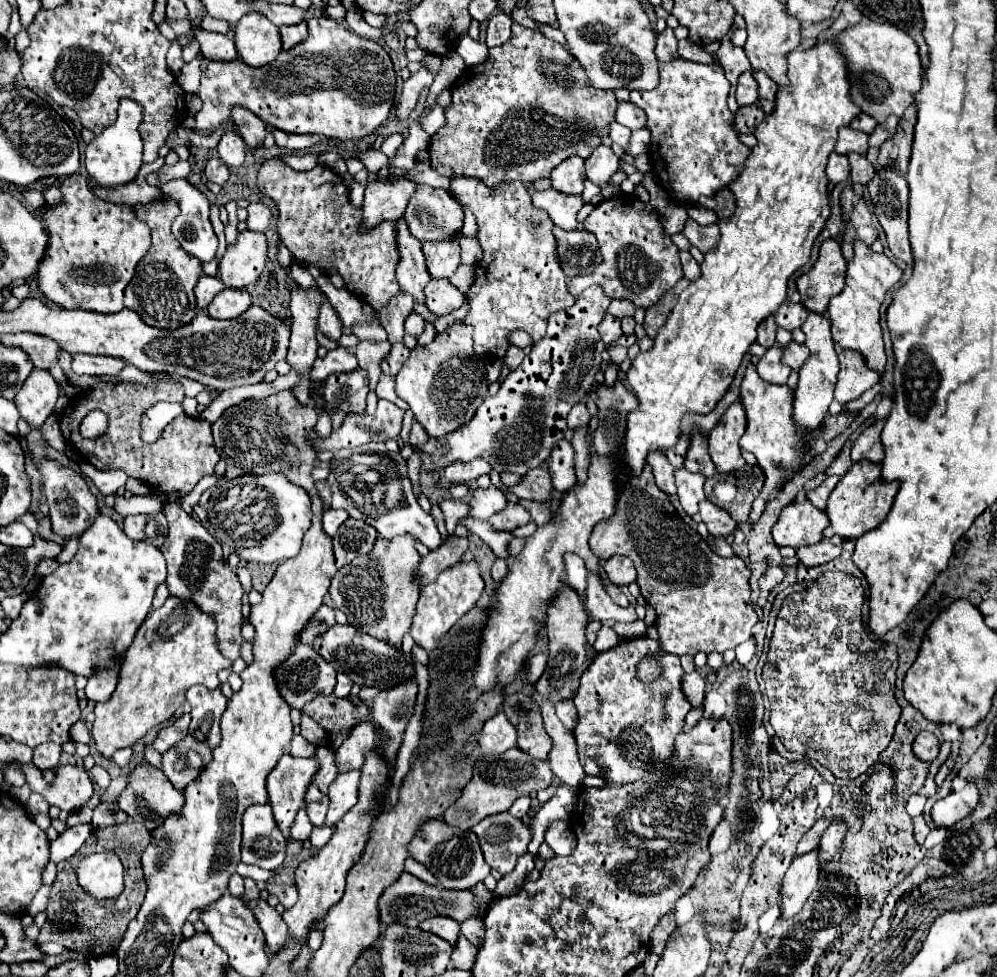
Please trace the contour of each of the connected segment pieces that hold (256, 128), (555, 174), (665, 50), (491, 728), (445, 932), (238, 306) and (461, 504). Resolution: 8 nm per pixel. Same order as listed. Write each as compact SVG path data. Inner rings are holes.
M232 107L232 123L238 127L242 139L250 149L258 147L266 137L266 125L244 107Z
M568 157L552 169L550 187L566 195L582 195L584 189L584 159Z
M666 27L662 33L658 33L658 41L656 41L656 57L658 61L672 61L678 57L676 53L676 37L672 33L670 27Z
M500 711L484 723L478 741L482 753L504 753L516 745L516 729Z
M432 917L432 919L426 919L424 923L420 923L420 929L442 937L452 947L456 945L456 941L460 937L460 925L454 919L450 919L450 917Z
M226 287L208 305L208 315L212 319L234 319L242 315L250 305L252 305L252 297L248 291Z
M444 499L440 503L440 509L444 513L448 533L452 533L456 529L456 523L458 523L460 517L466 517L468 515L468 503L466 501L460 501L460 499Z

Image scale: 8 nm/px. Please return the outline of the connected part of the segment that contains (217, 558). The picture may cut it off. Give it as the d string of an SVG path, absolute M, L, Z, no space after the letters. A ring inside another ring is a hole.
M164 495L162 511L168 521L168 537L160 551L166 557L168 565L168 579L170 579L170 595L184 597L194 601L202 611L214 615L216 619L216 637L218 649L228 659L236 661L240 657L242 645L242 585L238 575L224 563L220 543L202 527L198 519L192 519L180 505L180 495Z

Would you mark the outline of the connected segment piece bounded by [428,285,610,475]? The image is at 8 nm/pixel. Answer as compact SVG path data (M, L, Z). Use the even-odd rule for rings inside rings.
M592 285L572 307L552 313L544 339L534 343L532 353L524 357L520 367L510 371L500 391L496 395L486 395L476 415L464 423L464 427L436 439L434 451L428 455L432 469L444 471L456 461L468 463L476 457L486 459L492 471L498 473L510 471L526 475L530 469L540 467L548 459L552 447L564 439L568 431L568 411L576 403L586 401L586 395L594 387L594 375L600 371L602 351L606 349L596 327L606 315L608 305L610 299L604 295L602 287Z

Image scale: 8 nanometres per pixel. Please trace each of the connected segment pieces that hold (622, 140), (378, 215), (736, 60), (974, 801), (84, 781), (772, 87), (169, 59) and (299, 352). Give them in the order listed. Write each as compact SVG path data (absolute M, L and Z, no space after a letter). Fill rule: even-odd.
M610 123L610 139L614 141L614 143L618 143L618 145L622 145L622 147L628 147L628 143L630 143L630 133L632 131L628 131L624 125L620 125L620 123Z
M390 177L372 179L364 195L364 229L376 227L380 221L400 219L416 187L418 187L416 183L404 179L398 181Z
M733 24L730 33L722 39L720 49L716 51L716 59L718 59L720 67L724 69L724 75L730 79L730 85L732 85L732 87L736 87L738 77L740 77L744 71L750 71L750 63L748 63L748 57L746 57L744 49L732 45L732 41L730 41L732 31L736 31L736 29L737 26Z
M968 783L962 791L950 793L948 797L934 803L934 807L930 811L932 821L938 827L952 827L958 819L968 817L972 813L972 809L978 805L978 801L980 801L980 793L978 793L976 785Z
M14 763L26 775L26 783L30 785L30 789L34 793L40 793L50 805L56 805L62 811L78 811L92 797L94 787L86 769L80 769L76 765L58 765L54 771L54 779L48 783L34 763Z
M752 71L752 77L758 83L758 95L760 95L760 107L762 107L762 111L764 113L772 113L778 85L764 71Z
M172 41L172 47L168 49L168 53L166 53L166 63L168 63L168 69L176 75L178 71L180 71L180 67L184 65L184 61L182 61L182 49L178 49L178 43L176 41Z
M298 287L296 291L292 291L292 301L290 301L290 311L292 311L292 337L290 337L290 347L288 347L286 361L298 373L298 377L300 377L300 381L292 387L292 393L300 401L300 405L308 405L308 401L310 401L310 391L312 391L310 369L312 369L312 363L316 359L316 349L318 349L314 325L316 325L316 319L318 319L320 303L324 299L326 297L324 297L324 293L320 289L300 289Z

